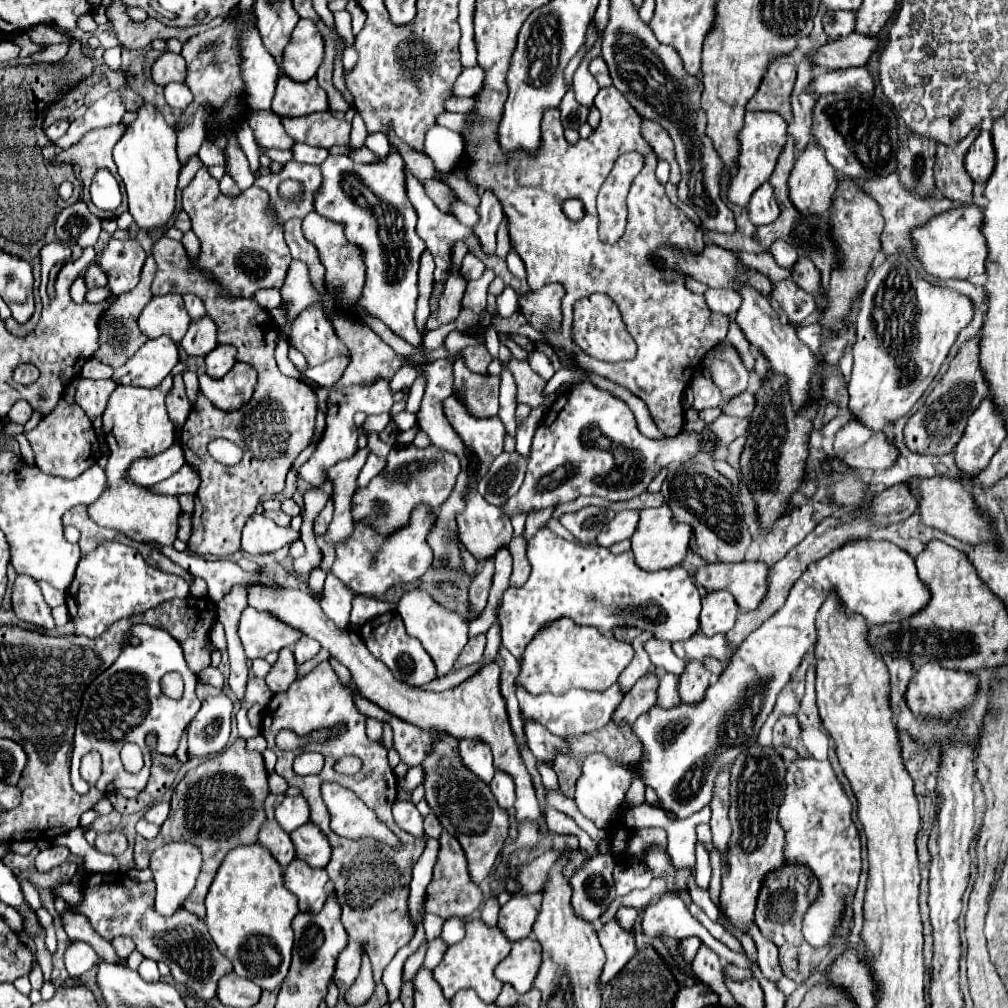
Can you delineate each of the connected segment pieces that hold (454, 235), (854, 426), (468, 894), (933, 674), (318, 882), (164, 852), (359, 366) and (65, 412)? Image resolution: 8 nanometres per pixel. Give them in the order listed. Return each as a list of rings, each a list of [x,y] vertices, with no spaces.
[[[405,168],[405,175],[406,194],[408,194],[410,204],[414,206],[416,214],[418,214],[418,226],[416,226],[418,236],[426,242],[426,248],[432,252],[432,256],[434,256],[434,260],[436,260],[436,272],[434,272],[436,282],[444,282],[444,280],[448,278],[450,270],[452,270],[452,260],[450,260],[448,244],[450,244],[450,242],[456,242],[456,240],[462,240],[462,238],[466,238],[466,236],[472,236],[472,230],[470,230],[468,226],[462,226],[454,216],[440,212],[440,210],[436,208],[436,204],[426,196],[426,192],[424,192],[422,184],[418,182],[418,178],[416,178],[410,170],[407,170],[407,168]]]
[[[850,420],[836,432],[834,452],[840,462],[852,468],[882,472],[894,464],[894,448],[882,432],[870,432],[856,420]]]
[[[446,830],[440,834],[438,842],[440,842],[440,854],[438,854],[438,862],[434,866],[434,878],[428,884],[428,894],[426,894],[424,908],[426,908],[426,912],[436,914],[444,920],[450,918],[450,916],[470,916],[484,900],[482,890],[470,878],[466,856],[464,856],[464,850],[462,850],[460,842]]]
[[[926,664],[914,674],[912,682],[908,684],[906,700],[908,700],[908,706],[912,708],[912,712],[916,712],[916,714],[940,716],[942,720],[950,720],[956,714],[956,710],[966,708],[974,702],[976,686],[978,686],[978,680],[970,672],[966,674],[966,672],[958,672],[958,670],[938,668],[938,664]]]
[[[294,858],[284,870],[284,886],[298,898],[302,912],[320,912],[326,902],[328,874],[324,868],[312,868],[306,862]]]
[[[182,840],[170,842],[152,852],[150,870],[154,872],[154,882],[156,882],[156,910],[162,916],[172,916],[176,912],[176,908],[182,906],[186,896],[194,888],[200,868],[202,868],[202,852],[198,846],[194,846],[190,842],[182,842]]]
[[[334,316],[332,324],[334,324],[334,330],[336,330],[338,338],[342,338],[346,348],[352,352],[352,362],[346,368],[346,372],[344,372],[342,380],[338,382],[338,386],[372,384],[378,378],[390,380],[390,376],[394,376],[394,372],[398,372],[398,366],[402,366],[406,362],[404,356],[394,354],[394,350],[388,344],[384,344],[368,326],[364,326],[360,322],[352,322],[352,320],[342,320],[342,316]]]
[[[60,400],[56,408],[50,414],[46,414],[34,430],[26,432],[26,438],[32,446],[36,466],[46,474],[54,474],[62,478],[80,476],[100,456],[98,438],[94,434],[90,418],[86,416],[86,412],[82,412],[82,408],[78,408],[76,404],[68,404],[64,400]]]

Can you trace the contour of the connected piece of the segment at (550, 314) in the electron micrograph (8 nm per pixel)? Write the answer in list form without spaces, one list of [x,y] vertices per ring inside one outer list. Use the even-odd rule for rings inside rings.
[[[548,284],[538,292],[528,292],[520,298],[520,310],[536,328],[556,328],[560,320],[560,300],[566,294],[562,284]]]

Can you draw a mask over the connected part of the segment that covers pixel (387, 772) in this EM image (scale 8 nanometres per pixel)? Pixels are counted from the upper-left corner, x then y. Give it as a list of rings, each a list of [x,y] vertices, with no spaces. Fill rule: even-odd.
[[[324,660],[320,662],[310,674],[306,674],[304,678],[300,680],[294,680],[290,684],[288,690],[280,692],[280,694],[274,694],[272,700],[268,702],[266,706],[266,712],[264,712],[264,718],[262,718],[262,736],[266,738],[268,742],[268,748],[270,750],[276,750],[276,756],[278,756],[278,762],[276,762],[276,774],[280,774],[288,786],[298,786],[302,796],[308,800],[308,806],[310,806],[310,820],[320,826],[322,830],[322,796],[318,792],[322,780],[330,780],[330,782],[338,782],[350,790],[354,790],[356,794],[360,794],[360,800],[366,802],[368,808],[372,808],[376,812],[378,818],[392,818],[392,802],[396,800],[396,786],[398,786],[398,780],[388,764],[388,750],[378,744],[378,742],[370,742],[366,738],[366,720],[368,716],[364,716],[356,704],[354,704],[354,696],[350,692],[348,686],[344,686],[336,672],[332,670],[332,666]],[[344,724],[346,730],[336,734],[336,736],[330,736],[328,740],[324,742],[310,742],[302,748],[294,748],[294,750],[280,750],[276,746],[276,734],[280,730],[292,730],[296,736],[308,736],[312,734],[314,730],[324,730],[326,728],[334,728],[334,726],[340,726]],[[304,750],[312,750],[312,752],[320,752],[320,754],[326,754],[326,764],[322,768],[320,774],[316,776],[298,776],[294,774],[292,770],[292,762],[294,758],[304,752]],[[344,754],[354,754],[362,760],[362,770],[354,776],[344,776],[344,774],[338,774],[334,772],[334,762],[344,756]]]

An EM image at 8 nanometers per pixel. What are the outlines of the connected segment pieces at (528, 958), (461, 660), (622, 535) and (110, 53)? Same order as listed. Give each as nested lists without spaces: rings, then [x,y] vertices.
[[[534,938],[512,942],[510,954],[496,966],[496,978],[504,984],[512,984],[516,992],[526,994],[532,988],[534,976],[540,968],[540,948]]]
[[[480,634],[476,638],[470,638],[468,644],[464,646],[464,650],[460,652],[456,664],[454,664],[454,670],[460,670],[464,666],[470,666],[470,664],[476,664],[482,660],[482,654],[484,654],[484,644],[486,644],[486,636]]]
[[[624,510],[624,512],[618,512],[616,518],[612,522],[608,522],[598,538],[596,538],[596,544],[598,546],[604,546],[604,548],[610,548],[612,544],[616,542],[622,542],[622,540],[628,540],[634,530],[636,530],[636,524],[638,524],[638,512],[636,510]]]
[[[108,48],[108,50],[104,50],[104,54],[102,54],[104,66],[110,68],[110,70],[114,70],[114,72],[120,72],[120,66],[122,66],[120,52],[122,52],[120,48]]]

